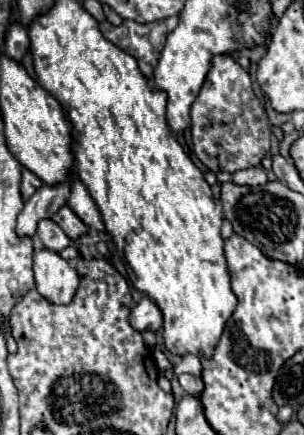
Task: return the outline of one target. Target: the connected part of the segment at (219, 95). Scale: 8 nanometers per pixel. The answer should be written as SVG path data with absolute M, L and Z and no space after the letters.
M221 55L213 59L213 67L191 105L191 139L193 139L193 151L197 159L211 169L213 173L229 171L235 173L239 169L249 169L261 165L261 159L269 153L271 145L271 127L267 123L267 115L261 107L261 101L253 93L253 85L249 79L249 73L229 55Z

